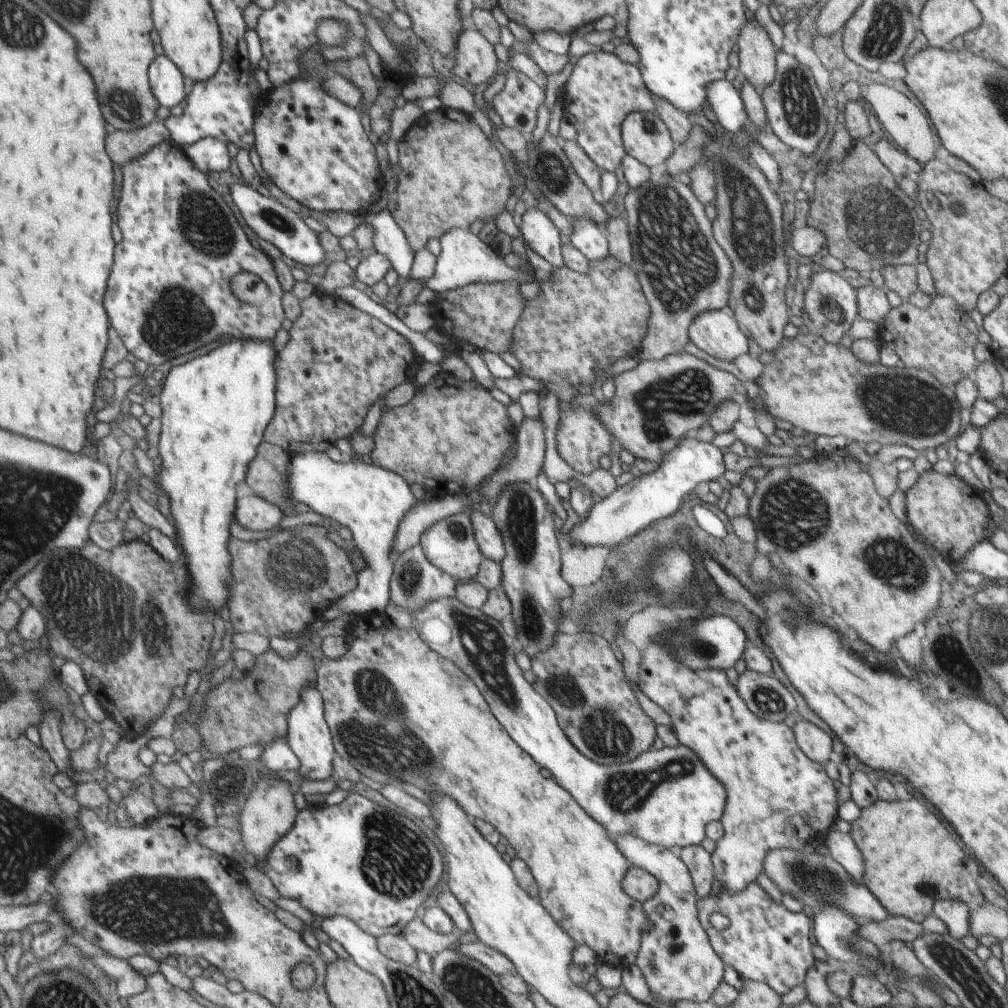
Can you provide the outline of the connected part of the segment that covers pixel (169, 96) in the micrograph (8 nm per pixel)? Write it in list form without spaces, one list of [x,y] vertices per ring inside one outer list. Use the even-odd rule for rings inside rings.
[[[159,55],[150,66],[150,83],[161,106],[180,106],[185,100],[185,75],[167,55]]]

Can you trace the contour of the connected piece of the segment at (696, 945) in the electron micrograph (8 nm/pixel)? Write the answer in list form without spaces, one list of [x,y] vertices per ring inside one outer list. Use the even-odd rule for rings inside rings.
[[[631,835],[623,837],[611,837],[615,842],[615,847],[619,853],[634,867],[641,867],[642,870],[649,871],[659,882],[659,890],[649,900],[642,902],[644,914],[651,923],[651,928],[643,932],[641,938],[641,948],[638,950],[638,960],[634,962],[640,970],[640,975],[650,991],[653,992],[655,998],[667,1005],[669,1002],[687,999],[691,1002],[705,1002],[711,1000],[713,992],[718,988],[721,982],[721,972],[723,972],[723,964],[719,960],[719,956],[713,951],[707,935],[697,919],[697,893],[695,892],[689,871],[676,854],[662,846],[652,845],[644,840],[639,840]]]

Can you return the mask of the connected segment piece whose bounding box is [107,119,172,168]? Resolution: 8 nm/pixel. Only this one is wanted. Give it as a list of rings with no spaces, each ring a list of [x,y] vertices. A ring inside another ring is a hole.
[[[163,120],[134,131],[113,130],[107,152],[111,160],[123,168],[124,165],[145,156],[153,147],[172,141],[172,134]]]

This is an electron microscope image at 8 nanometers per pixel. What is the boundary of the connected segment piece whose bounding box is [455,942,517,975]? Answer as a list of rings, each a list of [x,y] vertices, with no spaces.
[[[473,942],[469,944],[459,944],[456,946],[461,954],[465,957],[475,959],[483,966],[486,966],[493,974],[517,974],[513,963],[503,956],[498,950],[492,949],[490,946],[484,945],[481,942]]]

